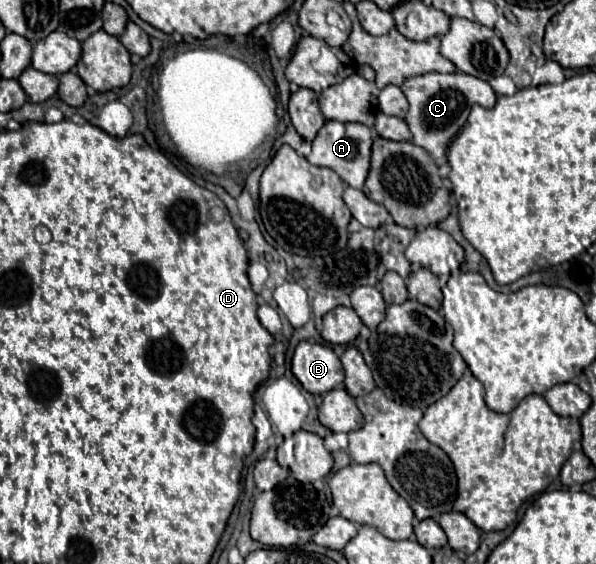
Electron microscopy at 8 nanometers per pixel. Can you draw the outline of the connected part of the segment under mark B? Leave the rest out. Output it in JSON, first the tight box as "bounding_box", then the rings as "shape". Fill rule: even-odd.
{"bounding_box":[291,342,343,394],"shape":[[[299,342],[291,358],[291,372],[311,394],[325,394],[343,384],[343,366],[323,344]]]}

